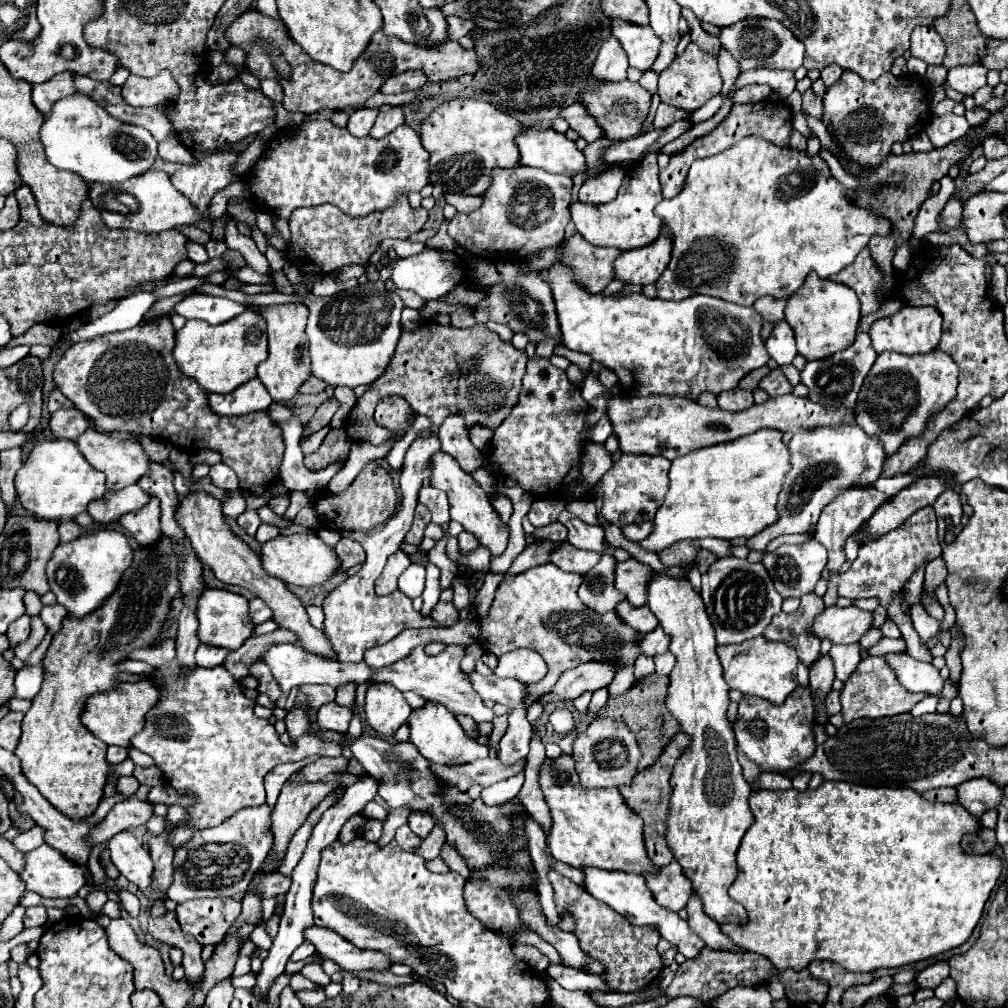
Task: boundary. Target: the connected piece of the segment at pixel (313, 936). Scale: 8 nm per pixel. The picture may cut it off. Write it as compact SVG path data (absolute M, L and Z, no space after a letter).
M315 926L307 928L305 938L315 944L317 952L329 960L333 960L341 970L347 972L365 972L365 970L389 970L391 958L383 952L369 952L353 946L350 942L337 936L333 930L315 930Z

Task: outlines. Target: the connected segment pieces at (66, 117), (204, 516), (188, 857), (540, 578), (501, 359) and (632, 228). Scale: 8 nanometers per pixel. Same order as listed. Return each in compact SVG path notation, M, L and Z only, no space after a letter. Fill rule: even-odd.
M75 92L53 106L53 112L43 122L41 140L53 166L75 172L87 182L119 184L145 174L157 160L157 140L145 128L113 118L81 92Z
M191 492L187 498L181 498L181 504L177 508L177 520L179 520L181 528L185 530L199 560L203 564L207 564L221 582L243 586L243 588L251 590L253 594L257 594L259 598L263 598L267 602L267 606L273 610L273 620L281 628L293 630L299 636L301 646L305 650L317 652L321 656L333 656L333 648L331 648L327 636L311 626L301 600L295 594L291 594L279 578L273 578L263 570L261 558L257 552L253 552L247 544L243 544L237 536L233 536L233 532L229 530L229 524L223 518L221 502L217 498L213 498L211 494L205 494L205 492Z
M263 804L259 808L245 808L237 812L237 816L231 816L225 824L195 832L189 842L177 848L177 856L173 860L173 884L167 890L167 898L181 904L189 898L243 896L273 846L269 824L271 810Z
M543 564L523 574L505 578L497 588L489 616L477 618L481 626L477 640L479 646L495 656L517 648L529 648L541 654L549 664L549 678L539 682L543 694L549 692L565 670L583 662L611 662L617 666L617 672L625 666L633 666L637 656L643 654L639 646L639 632L627 626L615 610L595 616L591 608L581 604L577 596L581 582L583 576L563 572L555 564Z
M423 322L413 332L403 330L385 376L377 378L357 400L357 412L363 412L363 418L373 418L375 406L383 396L403 394L409 398L409 404L416 413L431 420L433 430L439 430L451 414L463 414L467 428L485 426L495 430L519 402L525 364L525 350L517 350L511 342L503 342L483 324L459 330L437 322ZM475 358L479 362L463 370L463 366Z
M649 154L629 174L629 180L619 188L619 194L613 202L597 204L597 206L575 202L571 206L571 218L577 226L577 232L589 244L613 246L623 252L633 250L633 248L643 248L643 246L649 246L651 242L655 242L661 232L661 218L657 218L653 210L663 200L657 174L659 174L657 154Z

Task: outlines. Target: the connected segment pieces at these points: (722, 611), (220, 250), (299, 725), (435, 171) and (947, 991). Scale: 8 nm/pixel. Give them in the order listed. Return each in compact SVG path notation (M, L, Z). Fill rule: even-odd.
M721 558L709 566L703 574L701 598L705 602L709 620L717 632L719 644L745 642L755 636L761 636L769 626L771 618L781 612L781 594L775 590L773 580L769 578L765 566L761 562L751 564L739 558Z
M211 240L205 246L209 258L218 258L228 249L225 241Z
M297 706L287 714L285 724L287 724L287 732L289 732L291 740L297 740L301 734L309 732L309 728L311 728L307 712L303 708L297 708Z
M473 98L443 102L421 126L423 146L431 154L431 184L439 178L439 186L447 192L465 192L473 196L485 192L491 186L493 168L519 166L521 156L515 136L523 130L525 128L517 118L495 108L493 104Z
M951 977L946 978L934 990L934 996L945 1002L949 1001L949 999L953 998L955 995L956 995L956 983Z

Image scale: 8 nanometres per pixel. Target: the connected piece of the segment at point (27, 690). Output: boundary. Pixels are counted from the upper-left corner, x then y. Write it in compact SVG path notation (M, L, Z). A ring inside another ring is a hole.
M33 664L33 666L25 666L17 672L15 678L15 688L17 688L17 696L19 698L35 698L35 694L39 692L43 684L43 664Z

